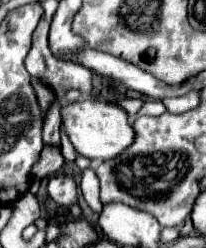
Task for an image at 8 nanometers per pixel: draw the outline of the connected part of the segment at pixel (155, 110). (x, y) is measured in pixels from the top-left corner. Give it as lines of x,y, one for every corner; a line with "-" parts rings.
149,99
149,101
145,101
145,105
143,105
143,109
139,111
139,115
163,115
167,109
165,109
165,105
161,103
161,101
153,101
153,99

